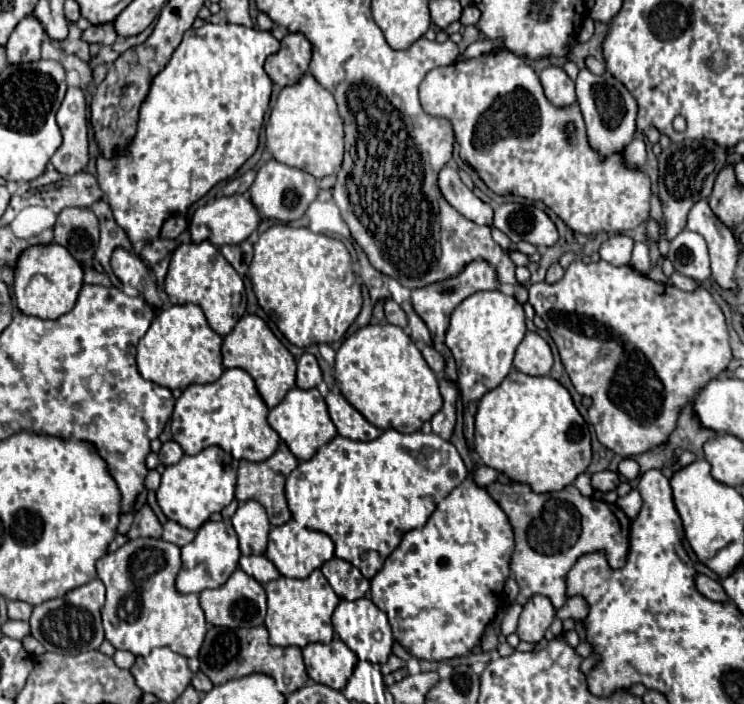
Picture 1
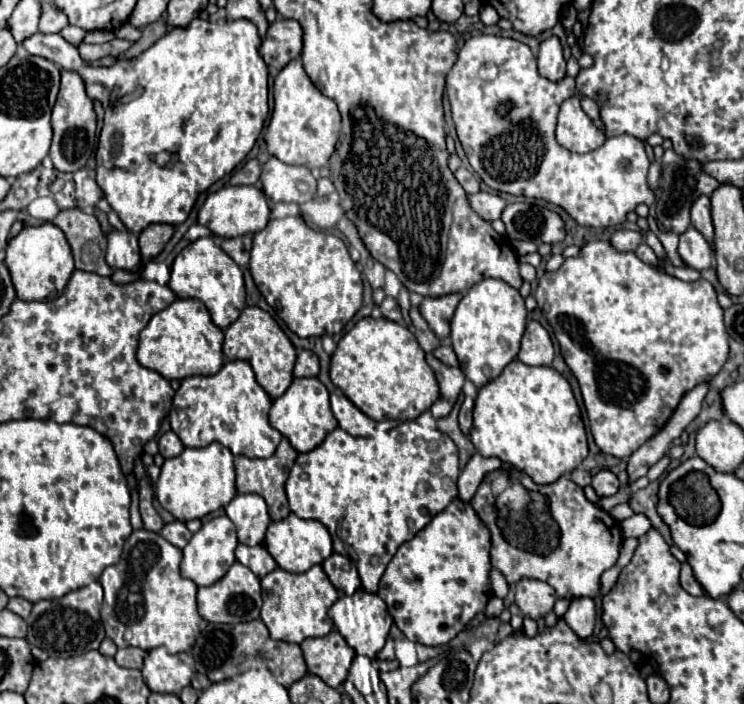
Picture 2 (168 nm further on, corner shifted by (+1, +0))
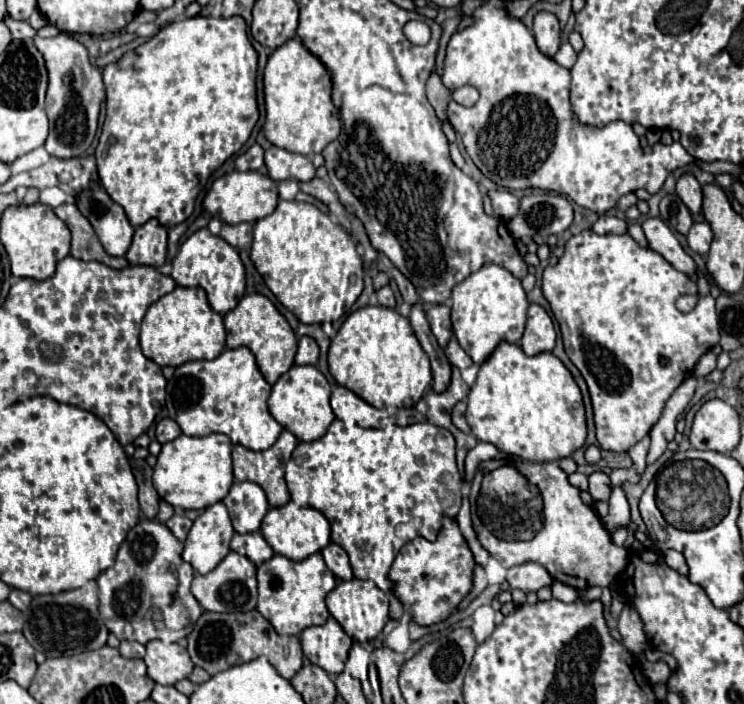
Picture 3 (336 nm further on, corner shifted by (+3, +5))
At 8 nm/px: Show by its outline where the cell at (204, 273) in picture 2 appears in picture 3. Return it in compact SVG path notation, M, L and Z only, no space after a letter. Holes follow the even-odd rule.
M207 228L191 234L179 248L179 254L173 260L171 278L179 286L197 286L207 292L209 304L217 314L231 312L245 294L245 268L233 246L227 246L219 236L213 236Z

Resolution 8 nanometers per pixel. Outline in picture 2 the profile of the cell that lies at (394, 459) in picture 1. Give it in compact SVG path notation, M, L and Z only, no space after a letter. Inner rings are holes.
M405 421L379 437L353 437L341 427L333 429L313 451L299 453L285 483L291 511L301 519L321 521L333 539L333 551L353 559L363 589L377 593L385 567L401 543L413 539L433 515L441 513L457 497L459 457L449 435L421 427L417 421Z

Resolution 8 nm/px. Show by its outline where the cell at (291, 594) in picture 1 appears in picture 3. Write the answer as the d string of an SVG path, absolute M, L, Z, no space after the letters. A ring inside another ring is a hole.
M319 552L311 554L303 562L293 562L285 556L273 556L257 566L259 602L257 610L275 628L277 634L299 636L309 626L321 626L329 618L325 596L337 586L335 576L327 570Z

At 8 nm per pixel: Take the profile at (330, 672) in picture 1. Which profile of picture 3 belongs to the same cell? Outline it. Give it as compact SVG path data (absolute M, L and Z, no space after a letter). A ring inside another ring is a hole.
M329 618L323 626L309 626L299 636L303 654L311 664L323 668L327 674L341 674L347 662L353 640L343 632L335 618Z

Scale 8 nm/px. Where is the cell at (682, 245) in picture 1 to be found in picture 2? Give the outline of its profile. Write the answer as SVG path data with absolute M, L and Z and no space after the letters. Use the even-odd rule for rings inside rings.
M689 227L683 235L679 235L679 255L689 267L697 271L711 267L713 261L713 251L709 241L695 227Z

